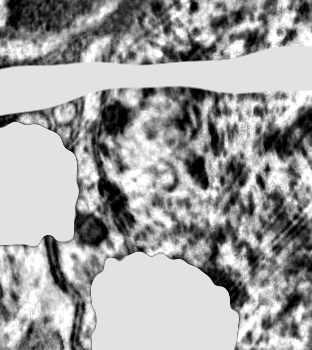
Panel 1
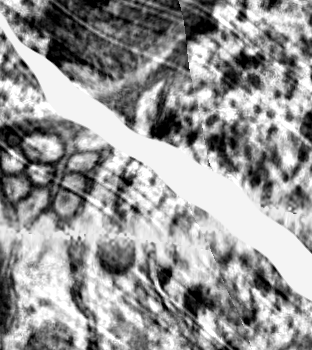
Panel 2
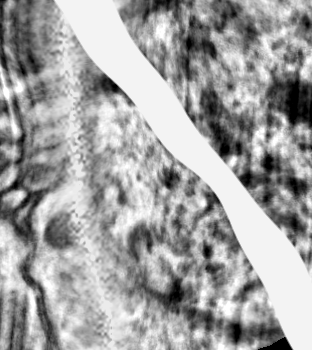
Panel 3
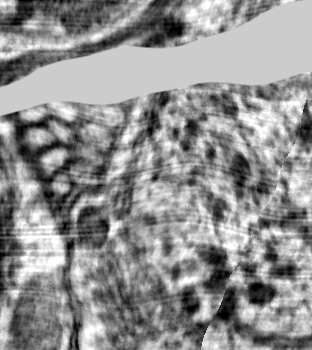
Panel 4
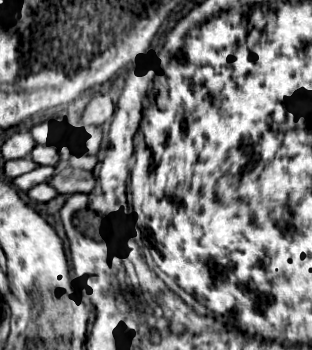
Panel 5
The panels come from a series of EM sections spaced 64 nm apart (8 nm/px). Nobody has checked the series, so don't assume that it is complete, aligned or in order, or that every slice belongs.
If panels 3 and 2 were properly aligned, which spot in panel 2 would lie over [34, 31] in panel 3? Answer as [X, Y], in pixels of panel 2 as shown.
[130, 33]

